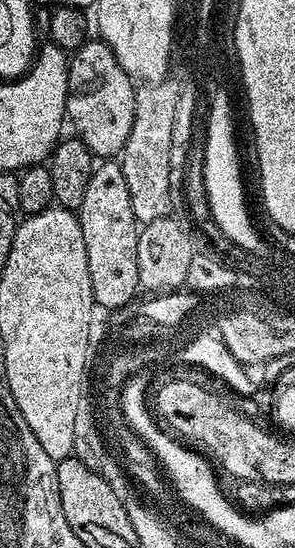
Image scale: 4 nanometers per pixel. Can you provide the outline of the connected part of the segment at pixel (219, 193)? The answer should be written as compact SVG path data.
M217 102L208 108L209 124L205 127L206 143L203 148L205 157L205 184L207 185L207 209L217 213L221 227L236 239L235 245L243 249L253 248L253 243L260 235L254 223L254 216L245 204L245 183L241 180L241 155L237 152L235 134L235 115L227 108L226 102Z

